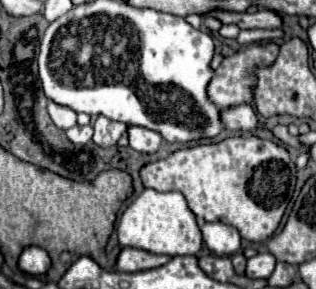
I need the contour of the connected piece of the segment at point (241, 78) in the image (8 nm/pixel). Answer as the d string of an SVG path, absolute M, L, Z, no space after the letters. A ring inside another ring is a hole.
M276 44L266 46L248 46L240 54L228 56L214 70L212 80L208 82L208 100L218 108L236 106L242 102L252 102L254 76L250 74L252 66L272 64L278 54Z

